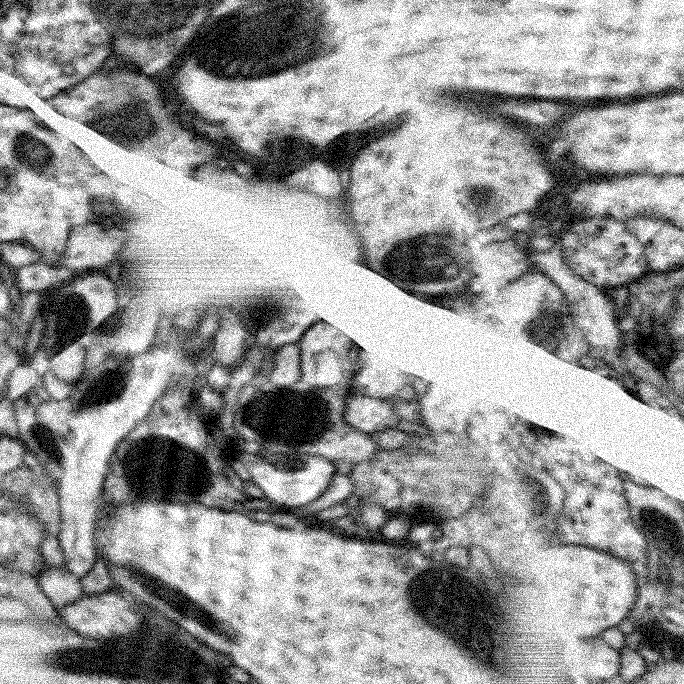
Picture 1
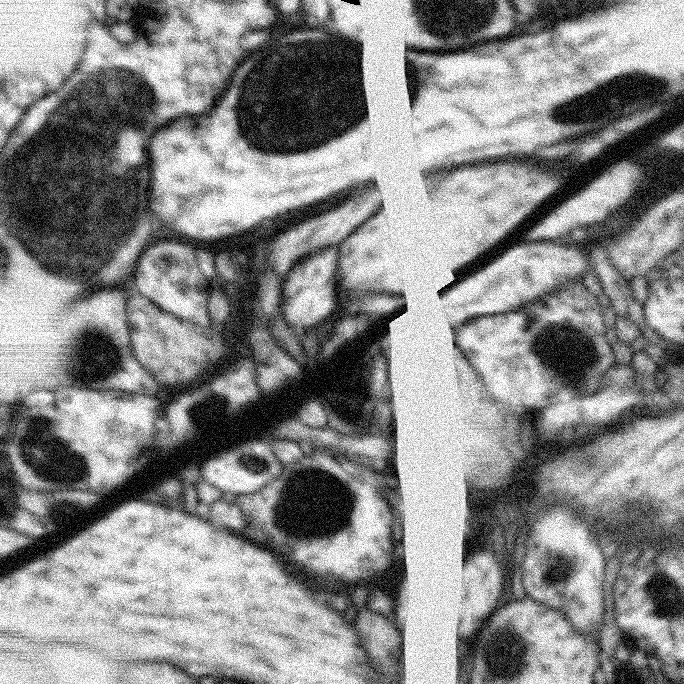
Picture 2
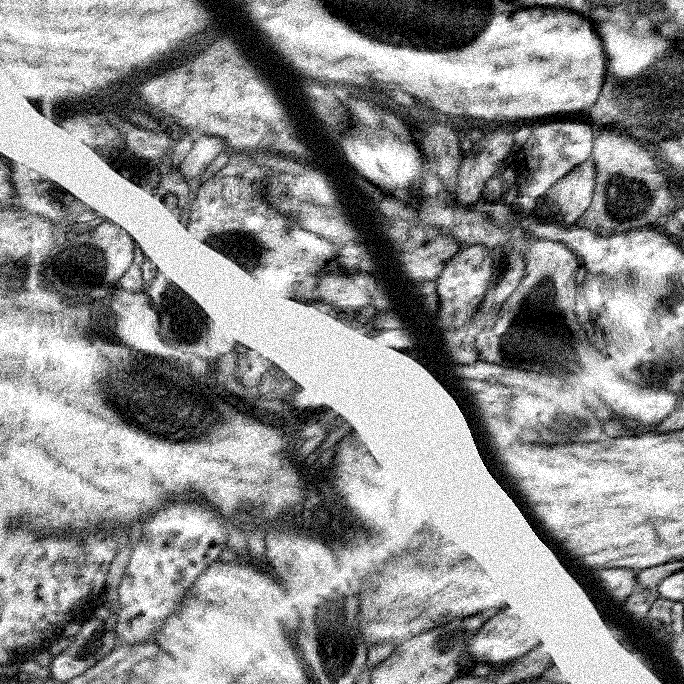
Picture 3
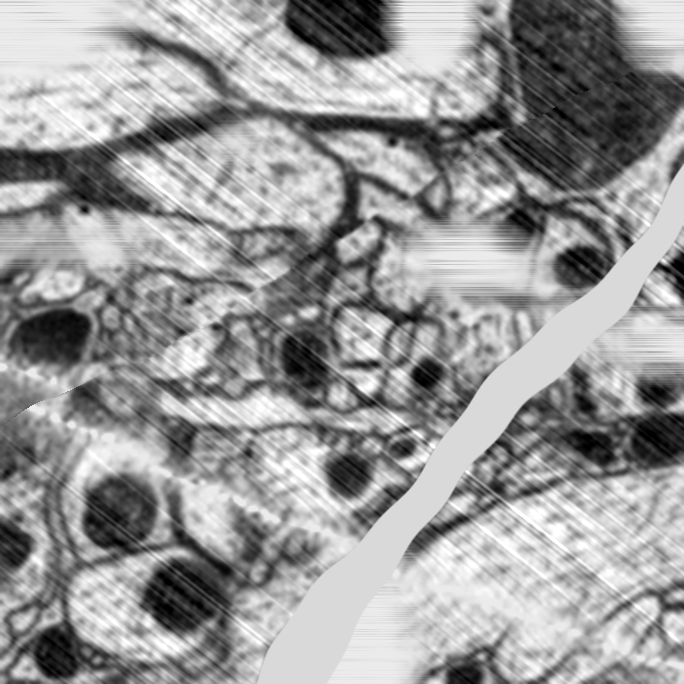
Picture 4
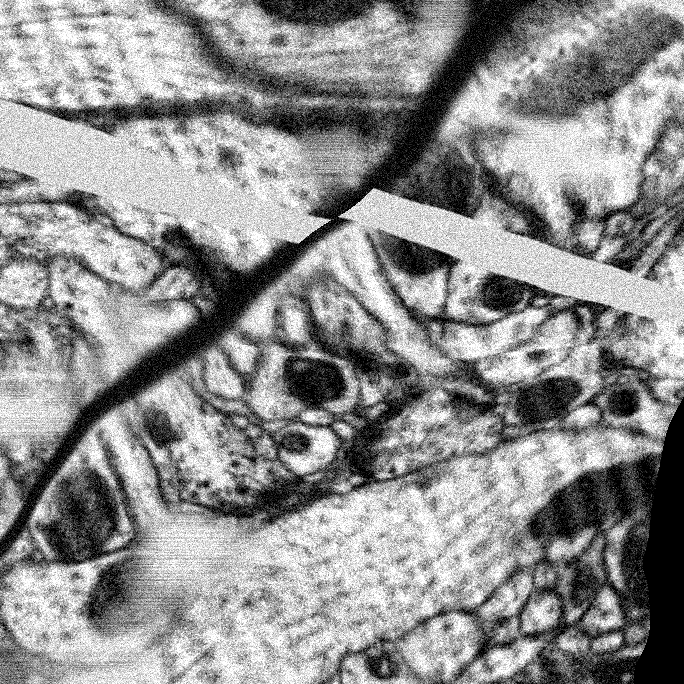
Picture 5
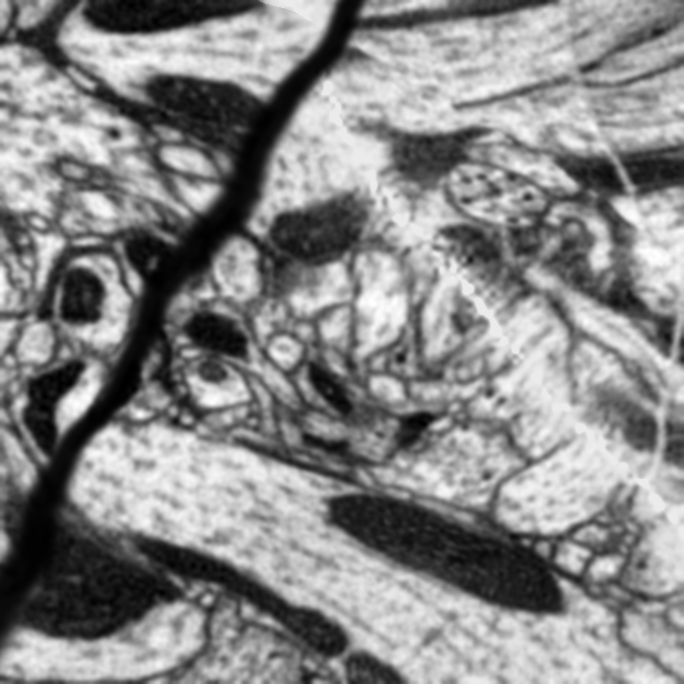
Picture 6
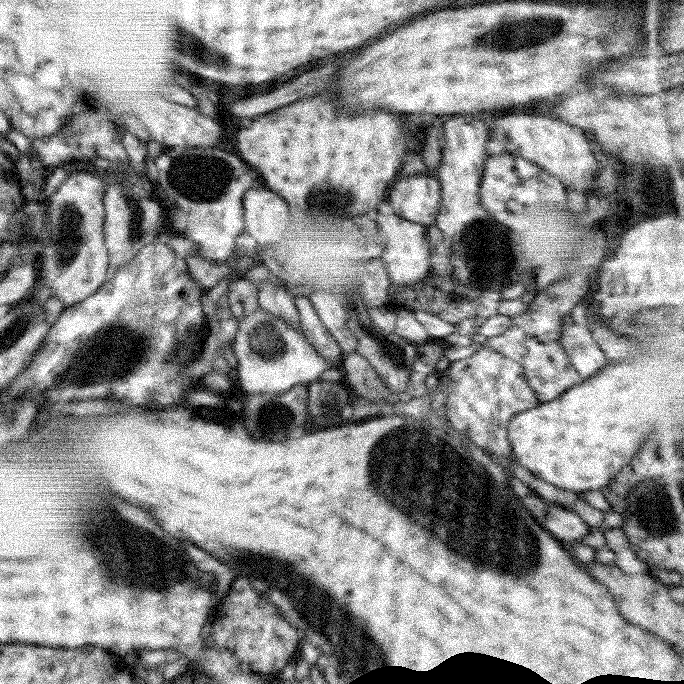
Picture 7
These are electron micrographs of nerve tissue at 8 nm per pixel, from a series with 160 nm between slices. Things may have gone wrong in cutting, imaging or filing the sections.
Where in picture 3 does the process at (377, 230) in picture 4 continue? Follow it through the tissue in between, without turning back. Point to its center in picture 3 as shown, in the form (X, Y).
(378, 149)

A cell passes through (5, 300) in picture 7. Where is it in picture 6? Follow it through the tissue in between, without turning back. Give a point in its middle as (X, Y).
(36, 346)

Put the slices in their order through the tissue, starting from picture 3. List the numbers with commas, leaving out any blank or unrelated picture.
3, 2, 4, 5, 1, 6, 7

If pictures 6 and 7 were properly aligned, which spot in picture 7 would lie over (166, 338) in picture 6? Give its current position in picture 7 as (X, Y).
(213, 294)

